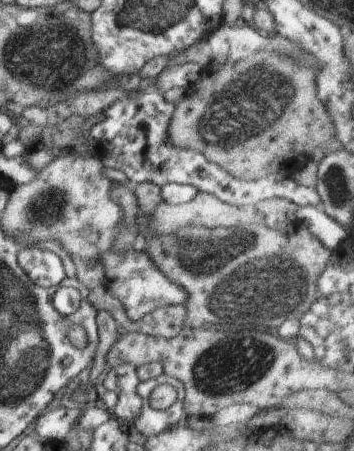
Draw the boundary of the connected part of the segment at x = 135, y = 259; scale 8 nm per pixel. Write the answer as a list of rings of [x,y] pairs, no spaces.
[[[103,252],[99,256],[99,262],[105,268],[105,278],[107,290],[111,294],[115,294],[123,306],[125,306],[127,314],[131,320],[137,321],[146,314],[151,313],[157,308],[171,306],[171,304],[180,304],[186,306],[187,290],[185,288],[171,282],[157,265],[145,254],[145,252]]]

